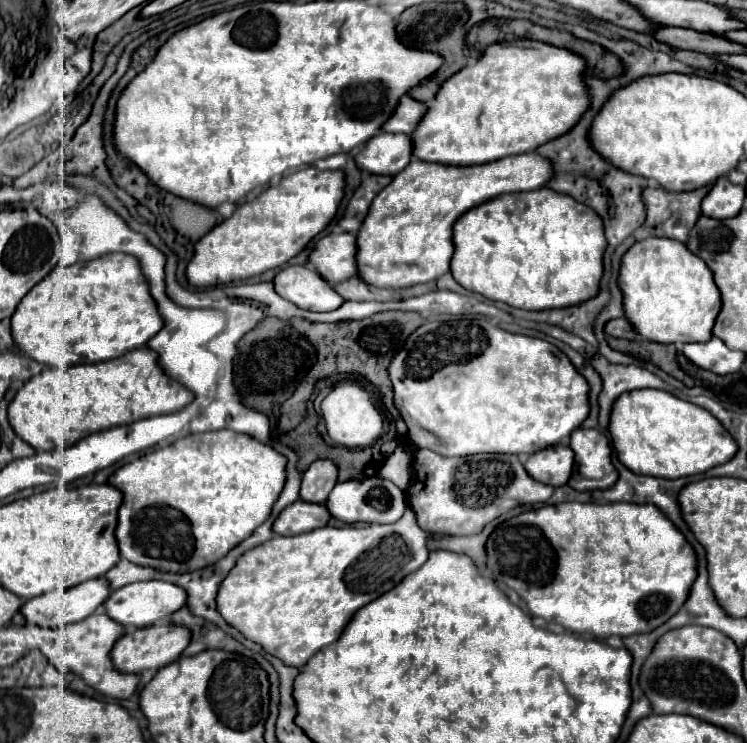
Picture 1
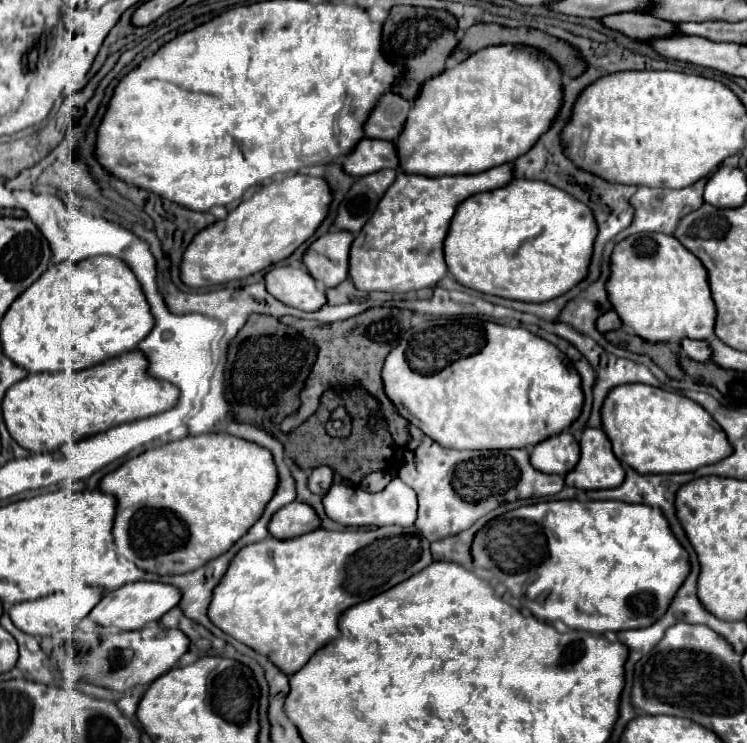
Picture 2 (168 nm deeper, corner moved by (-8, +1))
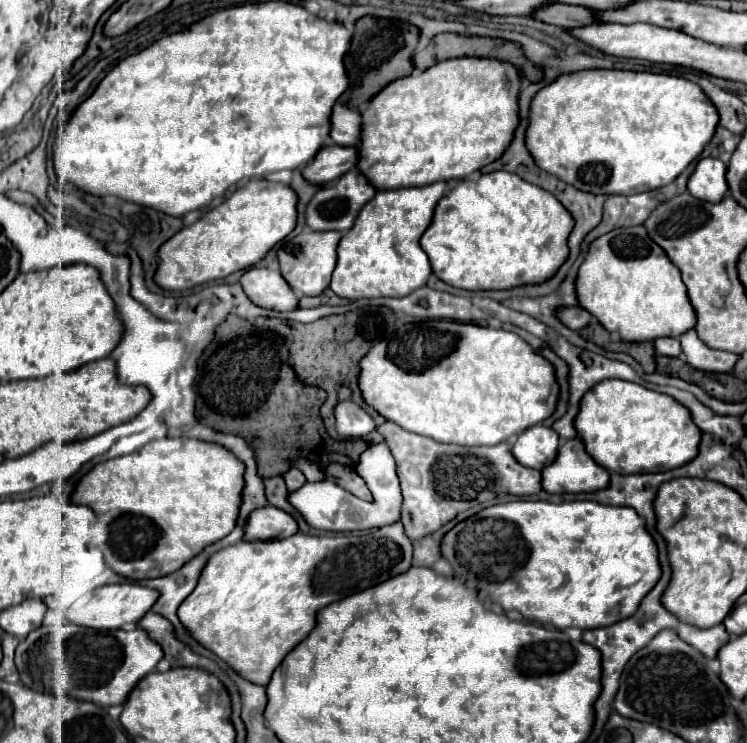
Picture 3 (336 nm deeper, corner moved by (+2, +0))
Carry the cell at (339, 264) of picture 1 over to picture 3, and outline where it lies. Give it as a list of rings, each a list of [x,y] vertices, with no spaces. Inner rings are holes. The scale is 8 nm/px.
[[[303,231],[303,233],[279,243],[279,249],[277,249],[279,271],[297,295],[321,295],[323,289],[329,287],[331,273],[333,273],[335,261],[337,261],[335,249],[339,245],[339,239],[341,239],[341,233],[337,233],[337,231],[323,231],[323,233]]]

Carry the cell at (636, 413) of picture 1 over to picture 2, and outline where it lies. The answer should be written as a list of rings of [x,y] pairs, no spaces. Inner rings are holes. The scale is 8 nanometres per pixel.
[[[623,384],[609,392],[603,404],[603,428],[609,430],[609,438],[613,444],[615,456],[635,468],[639,474],[647,474],[649,470],[661,470],[661,474],[679,474],[679,472],[693,472],[703,466],[717,464],[731,456],[731,442],[719,424],[715,424],[713,416],[693,402],[687,396],[673,394],[661,388],[645,386],[645,384]]]

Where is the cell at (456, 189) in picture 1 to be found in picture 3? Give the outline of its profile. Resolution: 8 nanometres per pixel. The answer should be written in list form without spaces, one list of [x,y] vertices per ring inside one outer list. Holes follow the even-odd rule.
[[[445,181],[425,187],[405,187],[377,191],[375,197],[361,209],[355,225],[341,237],[337,247],[337,267],[331,279],[331,291],[343,299],[373,299],[373,297],[405,297],[423,287],[431,275],[431,265],[425,251],[419,247],[419,239],[431,223],[433,209],[445,193]]]

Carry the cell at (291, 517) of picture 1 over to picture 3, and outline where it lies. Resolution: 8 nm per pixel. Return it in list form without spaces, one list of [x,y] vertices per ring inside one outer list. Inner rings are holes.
[[[261,507],[249,515],[245,523],[245,541],[269,541],[269,539],[285,539],[297,533],[295,519],[277,509],[277,507]]]

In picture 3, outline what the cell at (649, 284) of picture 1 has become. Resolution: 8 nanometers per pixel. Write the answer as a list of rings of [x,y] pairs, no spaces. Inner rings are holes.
[[[643,225],[613,229],[607,235],[597,237],[585,255],[575,279],[577,301],[587,309],[609,333],[617,333],[623,341],[653,341],[657,337],[679,337],[695,325],[695,311],[689,303],[687,289],[681,281],[681,273],[665,251],[647,235]]]

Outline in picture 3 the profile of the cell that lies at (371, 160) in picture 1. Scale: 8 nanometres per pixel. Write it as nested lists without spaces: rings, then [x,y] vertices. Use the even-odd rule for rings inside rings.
[[[323,145],[317,151],[317,157],[303,169],[303,177],[323,187],[325,183],[333,183],[341,175],[345,175],[351,167],[357,165],[357,149],[341,147],[341,145]]]

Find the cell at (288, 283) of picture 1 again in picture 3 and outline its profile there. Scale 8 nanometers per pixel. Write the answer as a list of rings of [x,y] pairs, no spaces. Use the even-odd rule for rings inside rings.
[[[249,269],[239,279],[245,295],[263,309],[291,311],[297,307],[297,297],[275,269]]]

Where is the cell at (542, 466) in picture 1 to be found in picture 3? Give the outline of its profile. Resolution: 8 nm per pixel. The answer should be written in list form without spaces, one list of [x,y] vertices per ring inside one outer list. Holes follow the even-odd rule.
[[[535,425],[533,429],[525,429],[513,445],[513,455],[521,465],[531,469],[545,469],[557,457],[559,435],[545,425]]]

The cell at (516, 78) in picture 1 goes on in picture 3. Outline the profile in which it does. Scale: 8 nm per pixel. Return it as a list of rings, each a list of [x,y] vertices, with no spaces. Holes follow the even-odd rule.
[[[447,59],[425,69],[417,77],[409,75],[395,79],[383,87],[383,91],[379,91],[363,111],[357,167],[365,177],[369,177],[369,183],[377,191],[463,179],[499,159],[509,147],[517,127],[517,93],[519,83],[513,81],[511,63],[495,59]]]

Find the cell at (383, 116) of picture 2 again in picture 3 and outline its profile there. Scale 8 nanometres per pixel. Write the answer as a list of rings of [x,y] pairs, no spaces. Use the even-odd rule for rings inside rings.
[[[337,103],[331,113],[331,131],[329,137],[335,145],[351,145],[359,143],[361,131],[361,113],[345,103]]]

